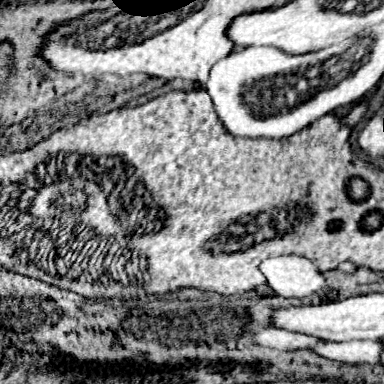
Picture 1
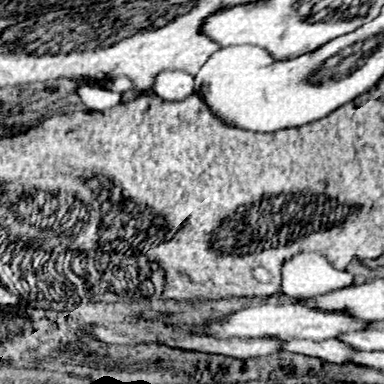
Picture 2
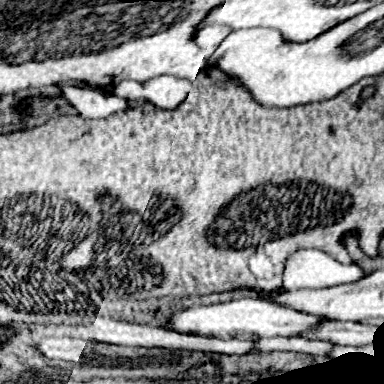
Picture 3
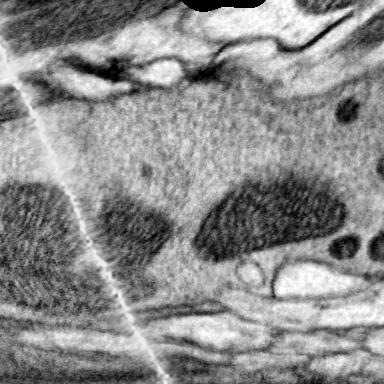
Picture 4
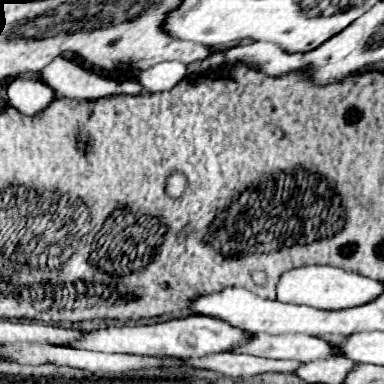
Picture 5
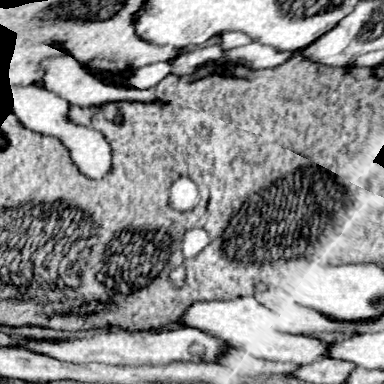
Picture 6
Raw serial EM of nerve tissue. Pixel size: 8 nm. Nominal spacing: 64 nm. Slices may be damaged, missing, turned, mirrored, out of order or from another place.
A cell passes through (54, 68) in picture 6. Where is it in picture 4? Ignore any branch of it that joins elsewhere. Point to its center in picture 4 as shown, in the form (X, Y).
(87, 86)

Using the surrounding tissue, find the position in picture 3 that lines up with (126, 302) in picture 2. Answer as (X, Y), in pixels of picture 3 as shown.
(124, 296)

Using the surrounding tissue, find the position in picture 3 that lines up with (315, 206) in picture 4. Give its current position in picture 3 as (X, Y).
(325, 197)

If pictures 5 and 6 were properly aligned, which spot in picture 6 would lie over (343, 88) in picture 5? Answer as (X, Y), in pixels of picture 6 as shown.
(328, 88)

